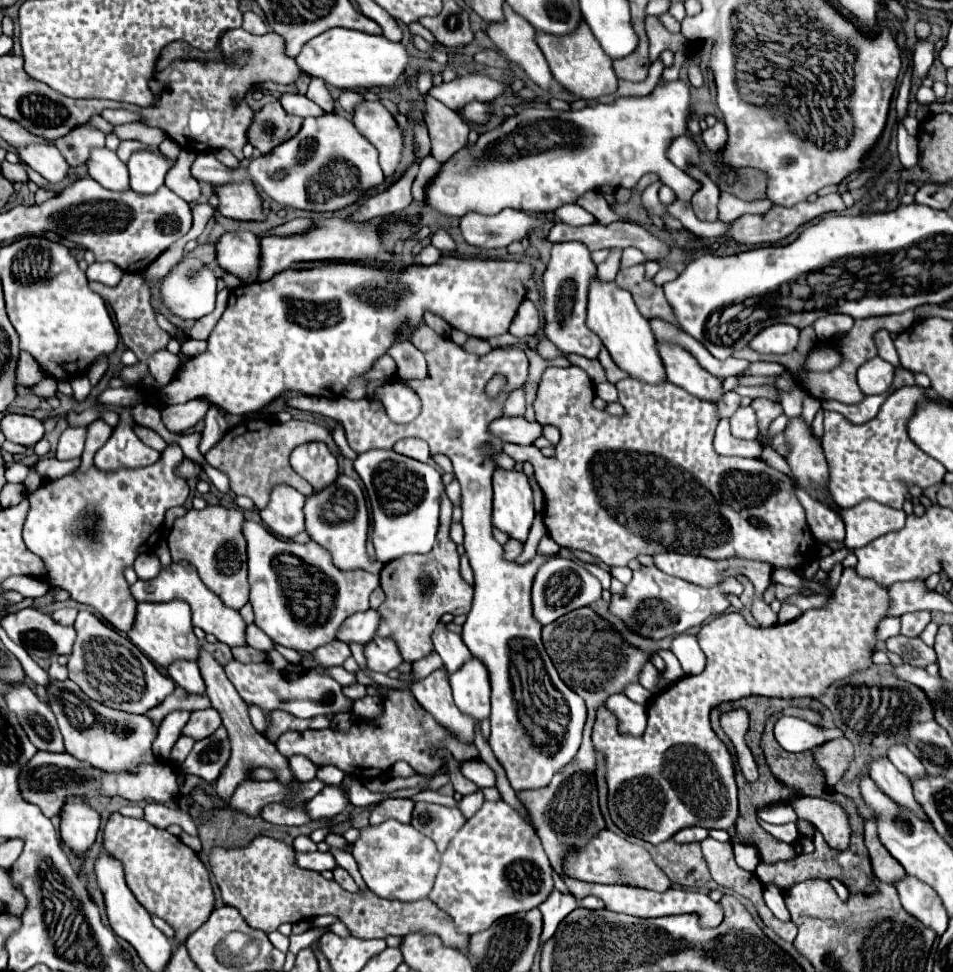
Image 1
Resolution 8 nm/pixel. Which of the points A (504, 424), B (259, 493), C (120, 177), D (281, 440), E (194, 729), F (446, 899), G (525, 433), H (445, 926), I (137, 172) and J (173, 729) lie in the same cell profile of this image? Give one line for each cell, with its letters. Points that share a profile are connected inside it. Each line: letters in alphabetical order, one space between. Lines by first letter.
A G
B D
C
E
F
H
I
J

